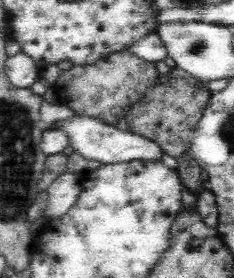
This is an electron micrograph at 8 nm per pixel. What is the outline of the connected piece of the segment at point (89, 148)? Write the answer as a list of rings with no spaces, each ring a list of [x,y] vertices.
[[[76,115],[74,118],[65,119],[55,123],[52,128],[57,128],[68,135],[70,146],[75,152],[88,160],[98,160],[103,165],[113,165],[118,162],[130,161],[159,161],[164,156],[157,143],[143,136],[132,134],[130,131],[118,129],[115,125],[103,123],[94,117]]]

